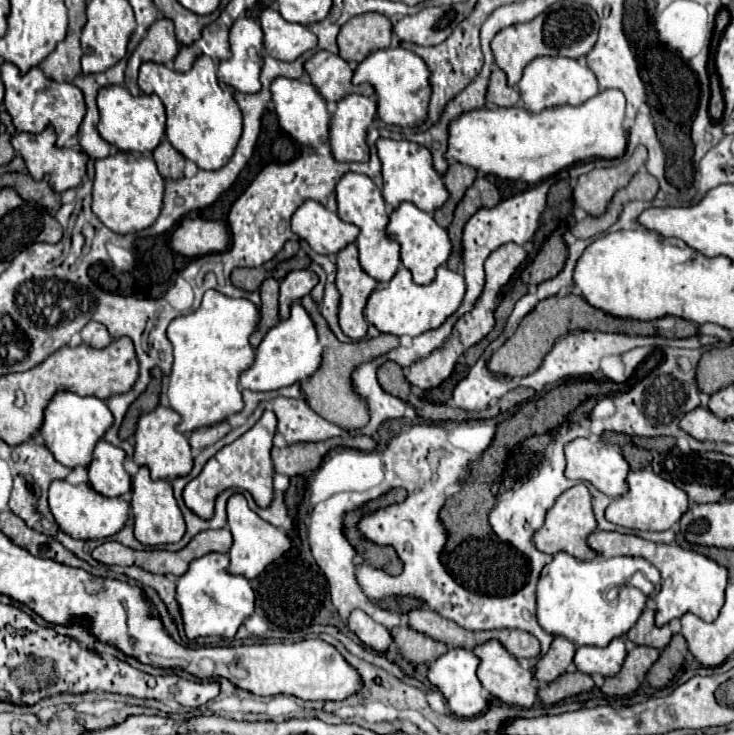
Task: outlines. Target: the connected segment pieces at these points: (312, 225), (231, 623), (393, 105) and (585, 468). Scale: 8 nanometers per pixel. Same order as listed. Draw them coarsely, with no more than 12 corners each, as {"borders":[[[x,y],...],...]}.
{"borders":[[[315,200],[293,214],[291,230],[317,254],[337,254],[359,228]],[[205,554],[179,576],[187,638],[233,638],[255,612],[227,554]],[[411,50],[371,52],[353,82],[377,92],[377,116],[417,128],[429,68]],[[591,438],[565,446],[571,480],[623,496],[629,464],[621,448]]]}

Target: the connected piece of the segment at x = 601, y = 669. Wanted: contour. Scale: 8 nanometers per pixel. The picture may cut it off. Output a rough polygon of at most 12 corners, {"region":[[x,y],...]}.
{"region":[[621,638],[609,646],[581,646],[575,668],[615,676],[627,650]]}

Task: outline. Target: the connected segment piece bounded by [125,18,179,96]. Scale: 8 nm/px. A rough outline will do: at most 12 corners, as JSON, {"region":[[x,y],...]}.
{"region":[[161,18],[127,60],[125,88],[139,96],[143,62],[169,64],[179,52],[173,22]]}

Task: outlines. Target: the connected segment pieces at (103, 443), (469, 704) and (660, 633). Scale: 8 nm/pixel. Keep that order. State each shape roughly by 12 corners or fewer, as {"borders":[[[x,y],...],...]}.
{"borders":[[[99,440],[89,482],[103,496],[131,492],[125,450]],[[451,648],[427,680],[459,718],[485,708],[477,656]],[[649,602],[637,624],[627,632],[633,644],[663,650],[673,632],[655,624]]]}

